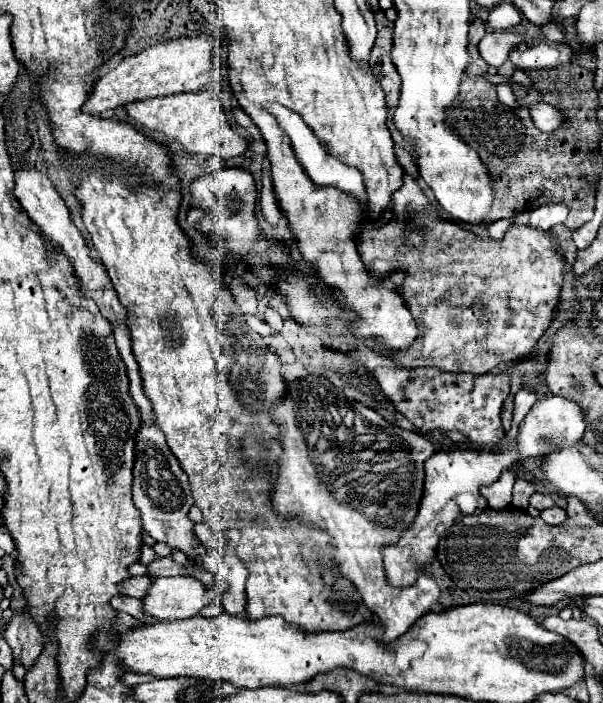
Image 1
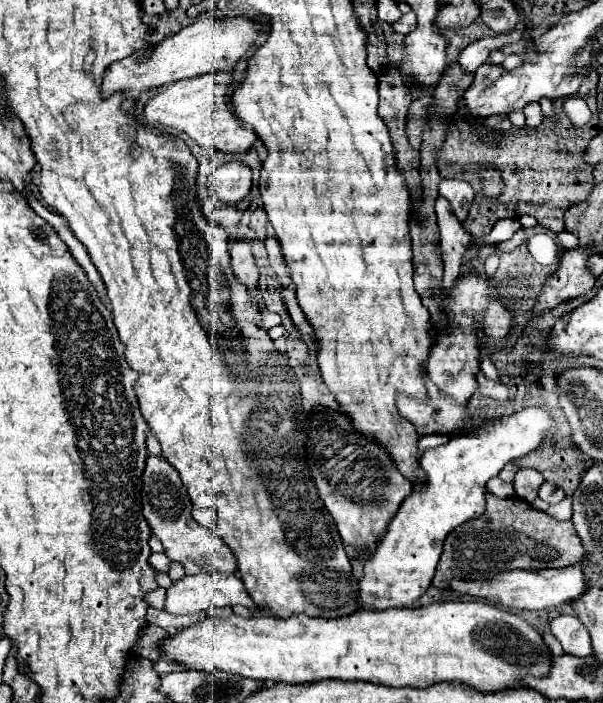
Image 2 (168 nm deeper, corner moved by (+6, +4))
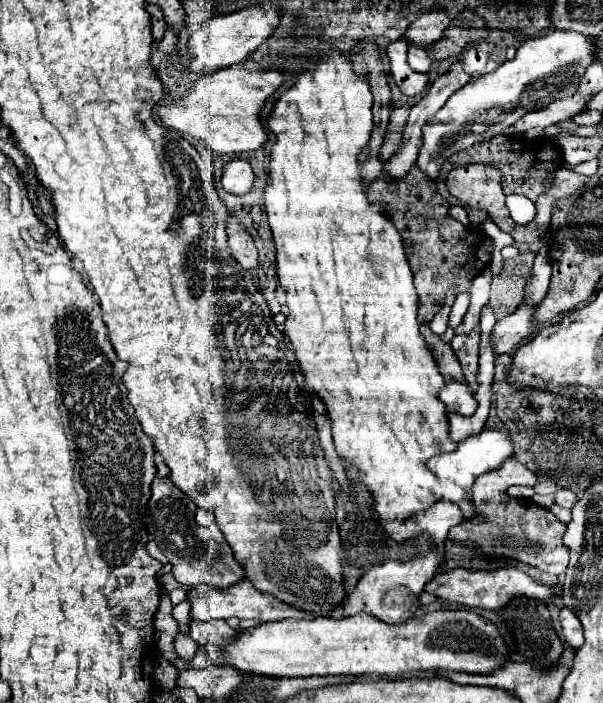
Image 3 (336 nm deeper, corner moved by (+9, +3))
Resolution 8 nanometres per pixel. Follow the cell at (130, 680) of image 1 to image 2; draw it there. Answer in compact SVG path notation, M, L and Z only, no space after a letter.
M165 658L157 662L153 662L153 667L159 675L171 672L179 672L186 669L177 662L170 661Z

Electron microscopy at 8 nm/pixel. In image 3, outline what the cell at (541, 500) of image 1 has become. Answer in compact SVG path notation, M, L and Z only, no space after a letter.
M558 489L558 491L554 493L554 499L556 499L558 505L562 505L562 507L566 507L566 509L572 509L572 505L576 503L578 497L576 497L570 489Z

